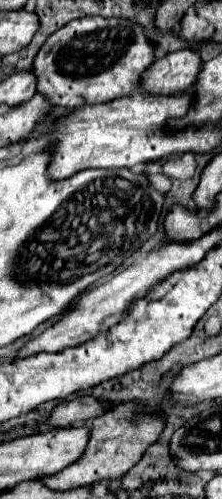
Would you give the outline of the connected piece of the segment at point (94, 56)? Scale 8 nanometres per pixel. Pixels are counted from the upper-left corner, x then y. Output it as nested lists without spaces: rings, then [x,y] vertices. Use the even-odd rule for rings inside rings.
[[[85,16],[73,20],[65,28],[57,30],[45,44],[41,52],[33,60],[33,74],[37,76],[37,92],[49,100],[51,106],[79,108],[85,104],[103,104],[121,96],[129,96],[139,88],[139,76],[151,66],[155,60],[153,46],[147,42],[143,28],[125,18],[101,18],[101,16]]]

